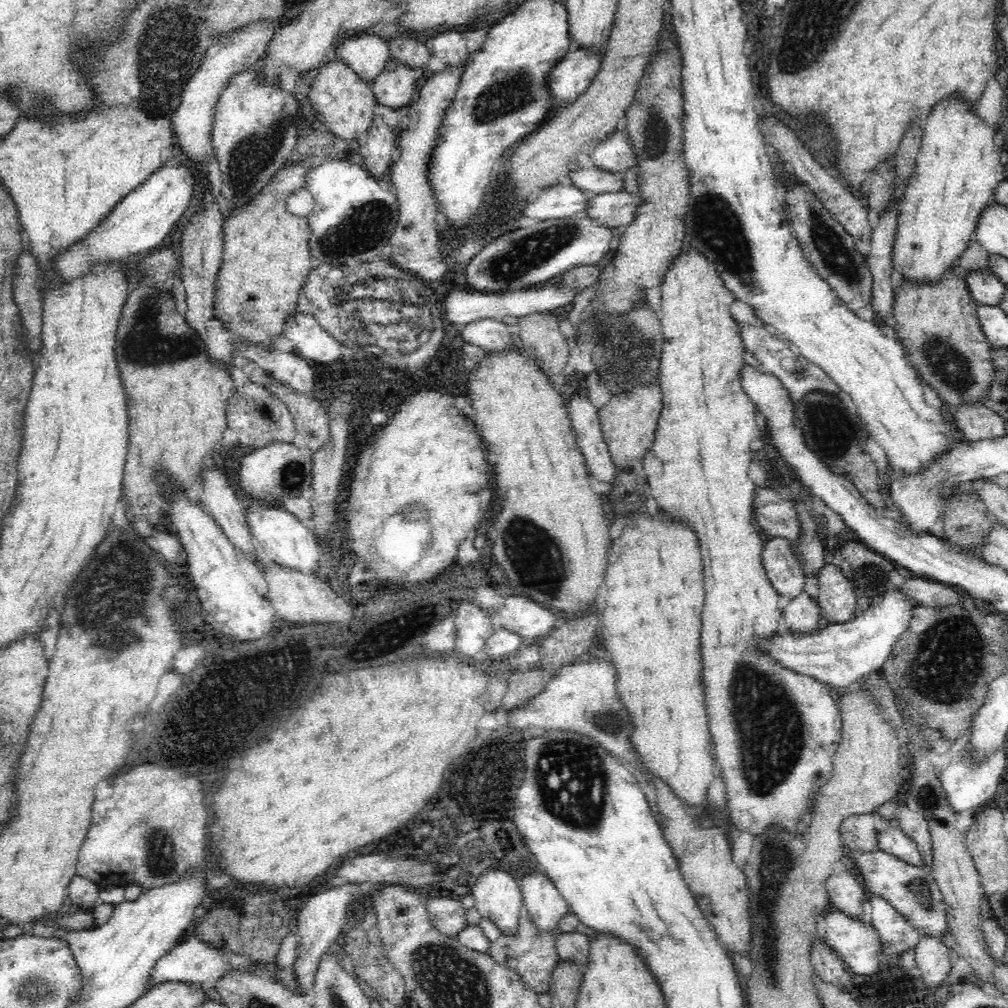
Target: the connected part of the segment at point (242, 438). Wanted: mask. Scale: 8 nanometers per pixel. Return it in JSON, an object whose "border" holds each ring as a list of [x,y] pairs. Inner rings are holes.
{"border":[[[246,380],[235,388],[234,394],[231,394],[228,399],[225,417],[227,427],[232,428],[238,434],[238,443],[252,446],[254,449],[275,440],[292,441],[298,437],[286,403],[283,403],[276,393],[268,390],[267,385],[264,386],[256,380]]]}

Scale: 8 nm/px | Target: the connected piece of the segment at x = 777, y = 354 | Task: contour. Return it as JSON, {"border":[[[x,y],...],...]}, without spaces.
{"border":[[[754,320],[754,322],[734,321],[744,348],[751,354],[755,354],[755,358],[760,360],[764,370],[774,373],[776,377],[784,382],[783,385],[790,390],[790,396],[792,396],[794,402],[800,400],[802,395],[808,391],[822,390],[835,395],[844,392],[842,385],[838,384],[838,381],[825,368],[802,355],[802,351],[798,349],[798,346],[794,345],[788,338],[783,338],[771,325],[760,322],[760,320]]]}

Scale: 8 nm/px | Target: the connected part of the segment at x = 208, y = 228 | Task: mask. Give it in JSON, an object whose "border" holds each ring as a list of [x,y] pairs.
{"border":[[[215,196],[212,200],[204,200],[203,211],[195,214],[184,230],[180,250],[180,266],[182,266],[182,280],[186,291],[187,310],[185,313],[188,322],[201,333],[206,343],[210,345],[210,353],[216,359],[230,363],[229,354],[234,349],[231,342],[234,333],[228,329],[228,325],[224,323],[224,319],[218,316],[218,311],[216,311],[218,280],[220,280],[225,258],[224,226],[225,221],[218,210]]]}

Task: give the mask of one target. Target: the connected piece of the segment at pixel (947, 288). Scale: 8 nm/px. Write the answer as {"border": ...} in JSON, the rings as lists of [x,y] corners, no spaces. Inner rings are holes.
{"border":[[[958,261],[950,263],[938,278],[930,279],[930,282],[902,275],[898,284],[895,284],[892,308],[896,319],[894,331],[898,334],[898,342],[911,354],[913,367],[920,371],[921,379],[930,382],[930,386],[951,407],[958,401],[982,397],[990,384],[994,368],[988,335],[984,333],[978,316],[981,304],[976,301],[968,285],[966,272],[959,267]]]}

